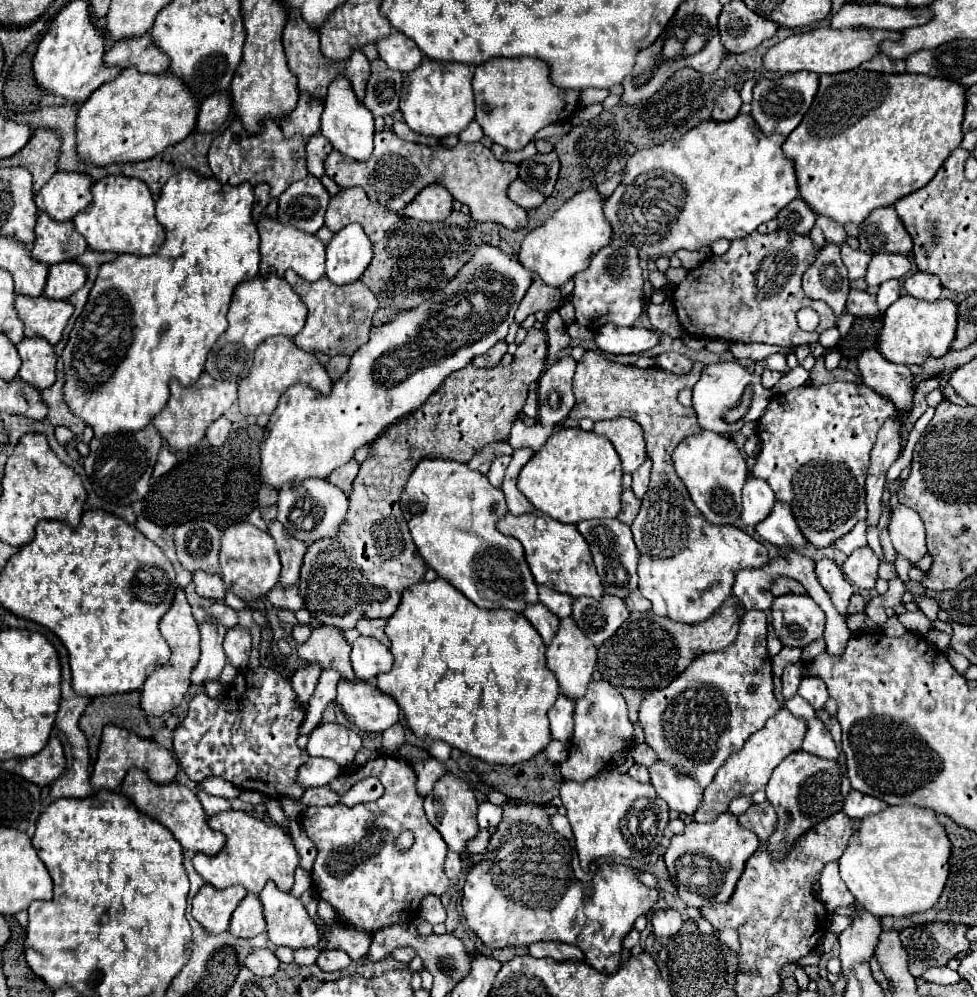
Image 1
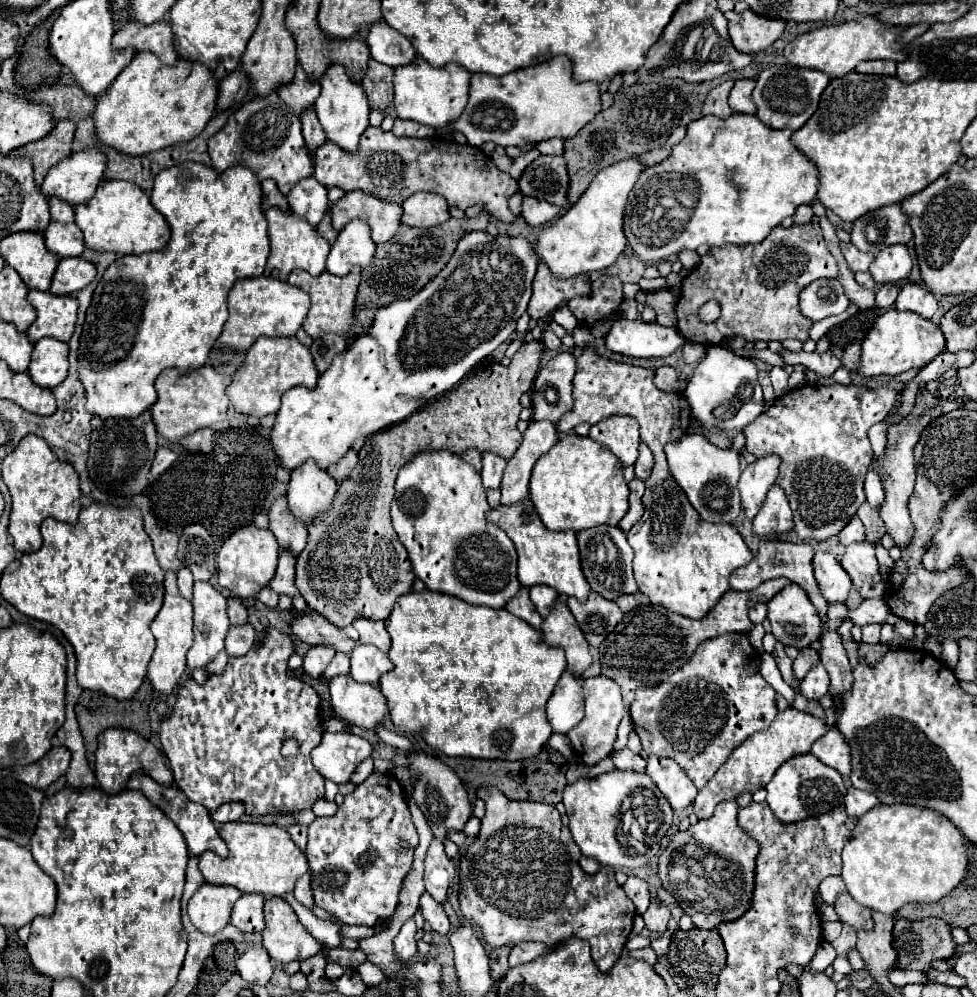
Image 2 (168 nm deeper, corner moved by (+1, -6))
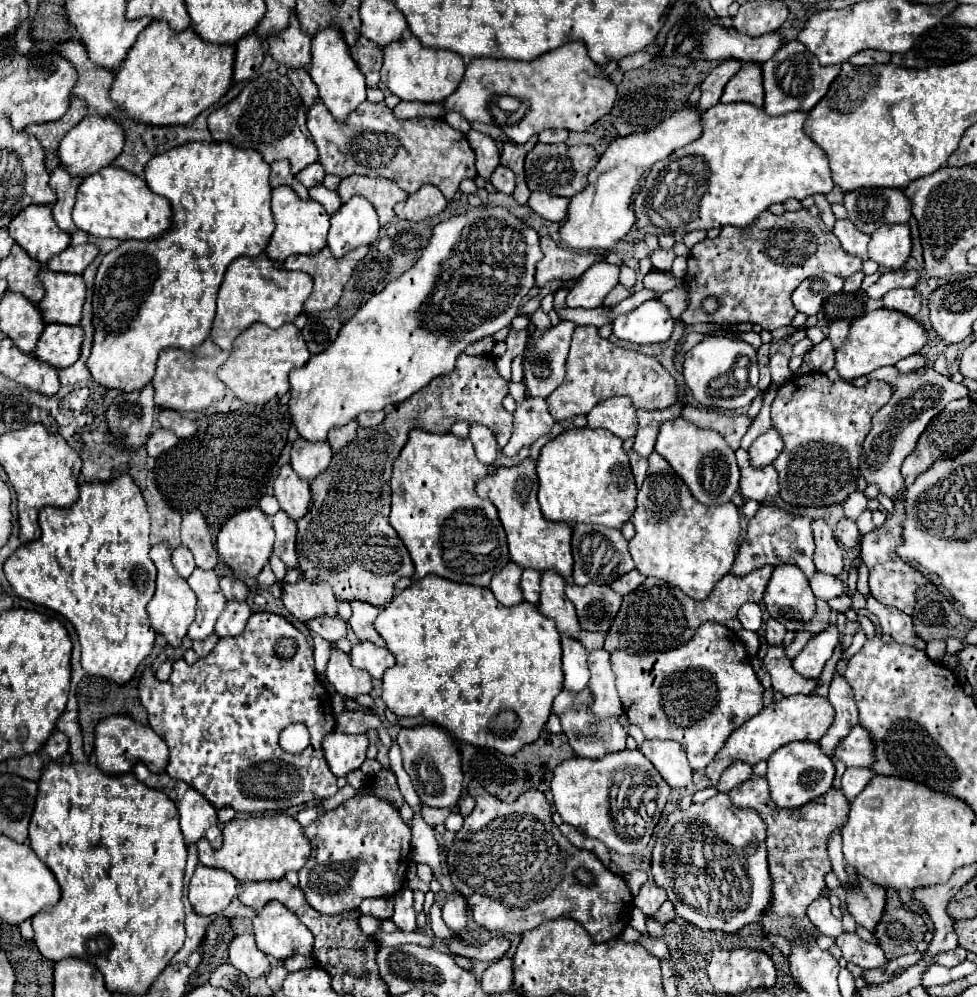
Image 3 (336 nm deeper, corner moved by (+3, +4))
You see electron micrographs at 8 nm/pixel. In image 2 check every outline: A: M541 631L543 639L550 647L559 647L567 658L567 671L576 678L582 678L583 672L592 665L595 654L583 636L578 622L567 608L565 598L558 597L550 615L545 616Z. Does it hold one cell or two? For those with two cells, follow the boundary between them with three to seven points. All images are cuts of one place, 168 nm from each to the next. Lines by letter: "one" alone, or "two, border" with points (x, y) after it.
A: one

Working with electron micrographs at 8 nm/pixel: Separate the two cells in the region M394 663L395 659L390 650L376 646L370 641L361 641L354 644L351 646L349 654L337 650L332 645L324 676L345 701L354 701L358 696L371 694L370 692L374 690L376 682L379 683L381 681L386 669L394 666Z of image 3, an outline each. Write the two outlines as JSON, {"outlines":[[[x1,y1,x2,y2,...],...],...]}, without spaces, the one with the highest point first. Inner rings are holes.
{"outlines":[[[361,641,351,646,349,658,354,668,366,670,377,683,383,678,386,669,391,668,395,663,390,650,376,646,370,641]],[[331,647,330,659,326,666,325,678,344,700,355,700,361,695,369,695,376,684,366,670,354,668,349,654]]]}

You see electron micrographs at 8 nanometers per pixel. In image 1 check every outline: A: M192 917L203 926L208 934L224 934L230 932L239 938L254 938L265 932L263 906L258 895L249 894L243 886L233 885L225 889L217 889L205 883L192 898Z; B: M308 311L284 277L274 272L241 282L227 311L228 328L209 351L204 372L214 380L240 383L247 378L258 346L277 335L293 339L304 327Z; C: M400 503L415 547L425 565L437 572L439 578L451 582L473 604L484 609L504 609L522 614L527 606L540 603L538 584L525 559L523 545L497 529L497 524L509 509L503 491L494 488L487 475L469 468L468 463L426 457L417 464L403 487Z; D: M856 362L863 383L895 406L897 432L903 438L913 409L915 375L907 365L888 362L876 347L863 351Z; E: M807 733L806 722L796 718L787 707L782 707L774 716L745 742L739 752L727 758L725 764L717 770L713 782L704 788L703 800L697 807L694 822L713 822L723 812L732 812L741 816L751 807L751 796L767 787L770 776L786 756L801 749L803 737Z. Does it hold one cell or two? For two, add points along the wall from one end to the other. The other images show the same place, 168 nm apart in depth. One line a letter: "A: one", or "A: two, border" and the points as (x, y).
A: two, border (247, 895), (240, 900), (232, 911), (228, 930)
B: one
C: one
D: one
E: two, border (749, 797), (740, 796), (734, 798), (728, 805), (729, 810)

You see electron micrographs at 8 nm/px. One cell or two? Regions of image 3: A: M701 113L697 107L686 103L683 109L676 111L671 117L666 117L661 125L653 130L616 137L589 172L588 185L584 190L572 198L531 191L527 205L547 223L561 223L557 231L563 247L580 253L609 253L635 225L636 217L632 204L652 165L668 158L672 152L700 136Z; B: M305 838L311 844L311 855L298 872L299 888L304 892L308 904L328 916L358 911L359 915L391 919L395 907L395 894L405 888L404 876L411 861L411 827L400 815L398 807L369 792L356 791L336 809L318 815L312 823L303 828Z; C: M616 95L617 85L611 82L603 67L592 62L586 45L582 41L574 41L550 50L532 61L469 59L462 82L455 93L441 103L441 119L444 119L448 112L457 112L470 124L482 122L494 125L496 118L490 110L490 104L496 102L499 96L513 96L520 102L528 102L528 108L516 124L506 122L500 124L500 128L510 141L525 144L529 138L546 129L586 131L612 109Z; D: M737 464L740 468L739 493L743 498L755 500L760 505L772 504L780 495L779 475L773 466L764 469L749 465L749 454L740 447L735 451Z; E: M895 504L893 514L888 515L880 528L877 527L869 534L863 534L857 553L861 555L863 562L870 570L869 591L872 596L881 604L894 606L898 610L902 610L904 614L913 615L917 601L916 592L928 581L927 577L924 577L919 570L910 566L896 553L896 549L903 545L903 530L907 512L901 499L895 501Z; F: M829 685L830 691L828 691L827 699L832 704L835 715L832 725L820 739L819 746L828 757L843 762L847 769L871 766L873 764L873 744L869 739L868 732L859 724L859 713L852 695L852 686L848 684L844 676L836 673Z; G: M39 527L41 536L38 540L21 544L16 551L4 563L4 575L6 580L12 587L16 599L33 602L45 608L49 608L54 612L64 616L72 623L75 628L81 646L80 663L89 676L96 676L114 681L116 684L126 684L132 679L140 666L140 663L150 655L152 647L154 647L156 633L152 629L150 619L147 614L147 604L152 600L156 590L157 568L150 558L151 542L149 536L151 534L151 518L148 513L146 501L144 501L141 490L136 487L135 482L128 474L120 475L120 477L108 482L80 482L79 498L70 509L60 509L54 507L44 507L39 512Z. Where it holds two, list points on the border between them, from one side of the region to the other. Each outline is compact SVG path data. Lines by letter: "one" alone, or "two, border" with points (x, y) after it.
A: two, border (569, 198), (566, 211), (562, 223)
B: two, border (394, 897), (391, 895), (368, 897), (358, 906), (357, 910)
C: one
D: one
E: one
F: two, border (858, 724), (834, 746), (832, 757)
G: one

